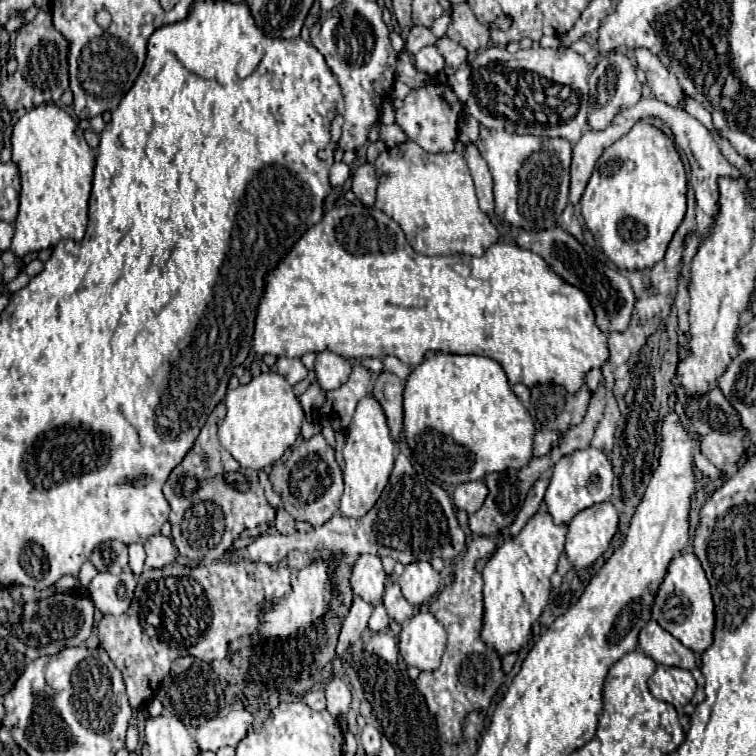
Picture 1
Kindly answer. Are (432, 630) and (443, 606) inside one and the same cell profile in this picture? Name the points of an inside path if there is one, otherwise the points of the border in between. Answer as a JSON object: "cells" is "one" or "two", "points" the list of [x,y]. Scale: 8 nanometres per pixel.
{"cells":"two","points":[[420,671],[435,671],[440,666],[447,643],[445,627],[430,611]]}

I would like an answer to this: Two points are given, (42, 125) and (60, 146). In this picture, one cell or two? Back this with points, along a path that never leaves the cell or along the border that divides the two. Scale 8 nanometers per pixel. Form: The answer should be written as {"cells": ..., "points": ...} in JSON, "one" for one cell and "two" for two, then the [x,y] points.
{"cells":"one","points":[[52,136]]}

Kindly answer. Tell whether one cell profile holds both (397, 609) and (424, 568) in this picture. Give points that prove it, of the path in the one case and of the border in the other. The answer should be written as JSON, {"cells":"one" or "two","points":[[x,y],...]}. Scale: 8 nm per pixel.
{"cells":"two","points":[[395,580],[398,582],[398,585],[402,590],[402,595],[404,595],[404,597],[408,600],[408,603],[411,603],[413,606],[417,608]]}

